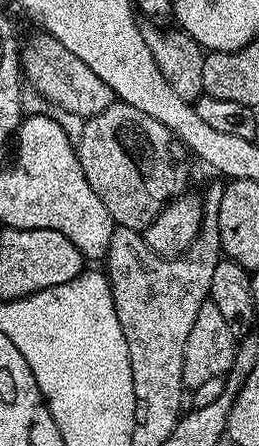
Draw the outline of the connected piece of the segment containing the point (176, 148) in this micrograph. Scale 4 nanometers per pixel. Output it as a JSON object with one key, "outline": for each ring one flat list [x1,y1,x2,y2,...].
{"outline":[[115,100,104,112,86,119,76,149,92,192,100,196,100,204,108,208,115,226,145,231,162,207,187,189,190,166,186,163,186,145,160,120,152,120,148,112,140,112,127,102]]}

